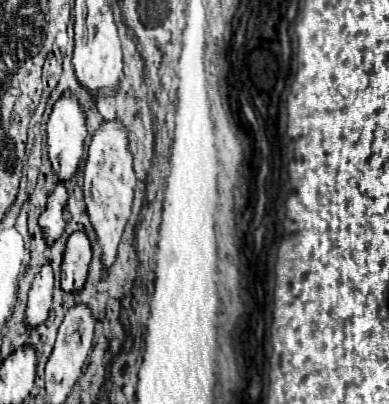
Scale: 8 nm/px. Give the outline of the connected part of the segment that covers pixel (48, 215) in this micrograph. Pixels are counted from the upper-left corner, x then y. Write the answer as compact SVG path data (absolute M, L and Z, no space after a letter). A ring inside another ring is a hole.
M56 185L54 191L50 193L48 197L48 207L46 211L40 215L38 219L38 225L44 233L44 239L48 245L52 245L54 241L58 241L64 233L64 205L68 201L68 193L66 193L66 187L64 185Z

